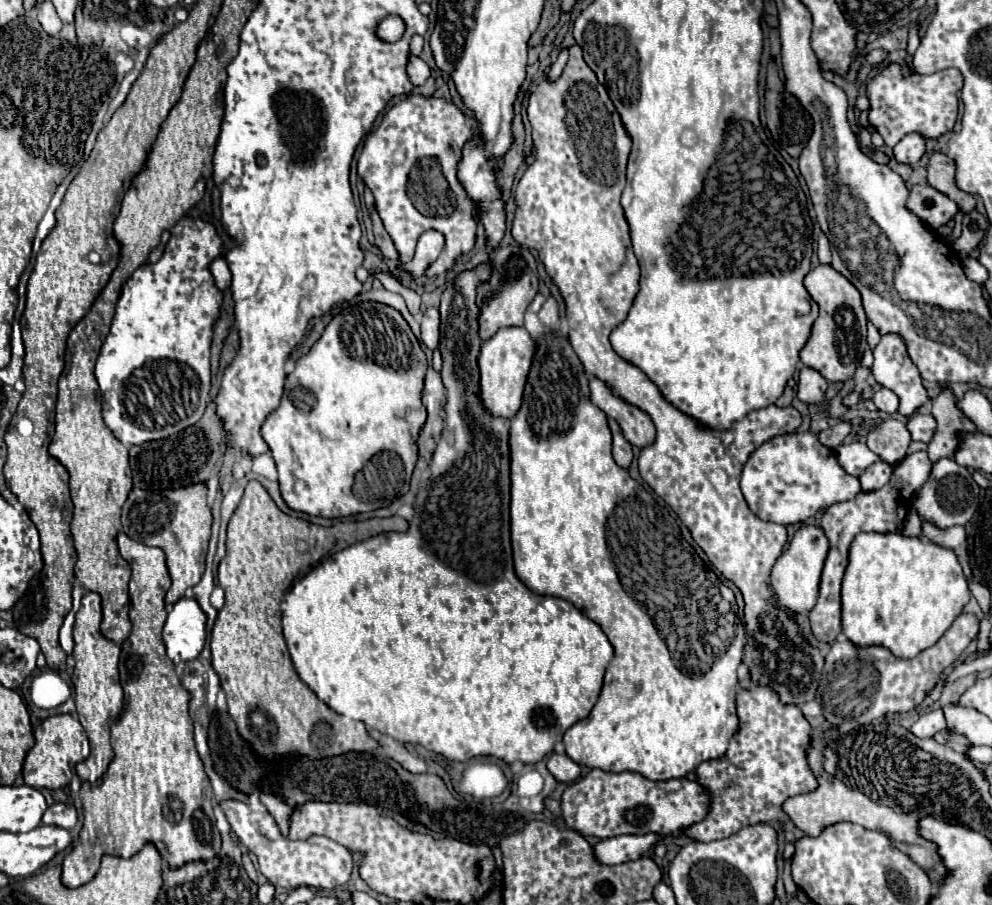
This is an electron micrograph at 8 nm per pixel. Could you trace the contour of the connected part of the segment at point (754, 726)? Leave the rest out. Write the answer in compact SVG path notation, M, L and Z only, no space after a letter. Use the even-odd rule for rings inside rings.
M757 684L753 688L741 688L737 694L737 716L739 716L739 730L729 742L729 750L725 756L717 760L707 760L697 768L697 782L711 798L711 808L707 816L691 824L683 830L685 836L697 840L697 842L711 842L727 838L741 828L749 824L761 824L761 822L789 822L789 816L783 812L783 802L797 794L813 792L819 784L815 780L815 774L811 772L807 764L807 746L811 742L811 724L803 716L801 708L795 704L783 704L779 696L775 696L775 690L763 684Z

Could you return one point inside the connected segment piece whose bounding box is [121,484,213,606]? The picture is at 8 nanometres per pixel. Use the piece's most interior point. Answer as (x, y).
(178, 521)

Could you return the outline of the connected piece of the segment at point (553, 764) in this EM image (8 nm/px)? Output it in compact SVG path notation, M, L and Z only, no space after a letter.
M553 754L547 762L547 770L553 774L557 782L575 782L581 774L581 766L565 754Z

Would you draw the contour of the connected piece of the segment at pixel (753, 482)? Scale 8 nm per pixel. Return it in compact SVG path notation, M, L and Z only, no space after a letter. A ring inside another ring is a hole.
M813 432L775 436L757 448L741 474L741 492L755 516L783 526L805 522L819 510L851 500L859 494L859 478L847 474Z

